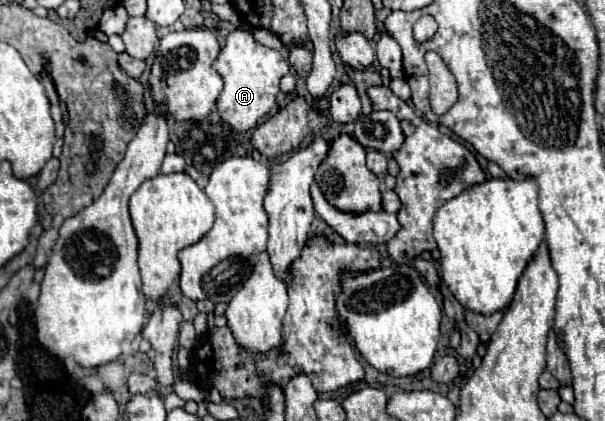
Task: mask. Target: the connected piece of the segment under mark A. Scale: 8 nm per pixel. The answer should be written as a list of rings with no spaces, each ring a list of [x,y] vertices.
[[[236,28],[228,34],[226,44],[222,46],[214,70],[224,80],[224,90],[218,96],[218,114],[224,122],[228,122],[234,130],[252,130],[260,118],[264,118],[270,108],[276,104],[276,94],[280,92],[280,78],[290,72],[286,58],[282,52],[266,48],[258,44],[250,30]]]

